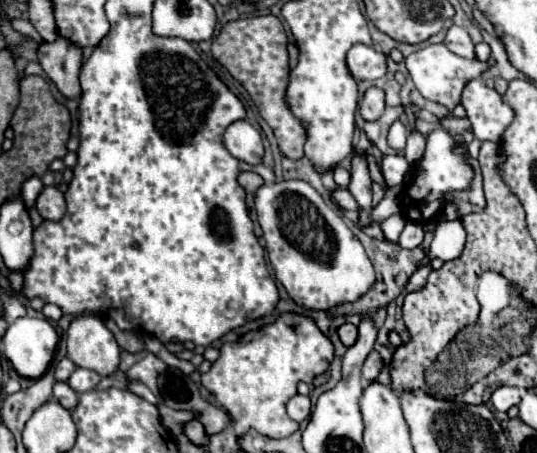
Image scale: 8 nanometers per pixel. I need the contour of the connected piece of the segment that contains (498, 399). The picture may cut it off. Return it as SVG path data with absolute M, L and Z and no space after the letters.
M499 387L493 395L491 395L491 403L497 411L509 411L513 405L519 405L521 401L521 389L517 387Z

